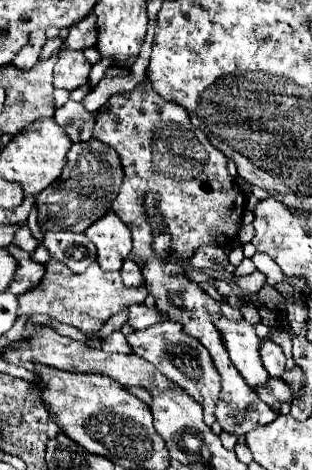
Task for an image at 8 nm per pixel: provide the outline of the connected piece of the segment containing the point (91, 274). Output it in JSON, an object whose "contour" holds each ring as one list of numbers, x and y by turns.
{"contour":[[55,259,47,261,45,267,47,267,47,275,43,277,41,285,19,297,19,311,17,311,19,317,45,313,61,323,77,327,83,333,97,333,111,315,127,309,129,305,143,303,147,297,145,285,135,289,125,287,119,273,105,273,97,261,91,263,89,269,81,275,73,273,67,265]]}

